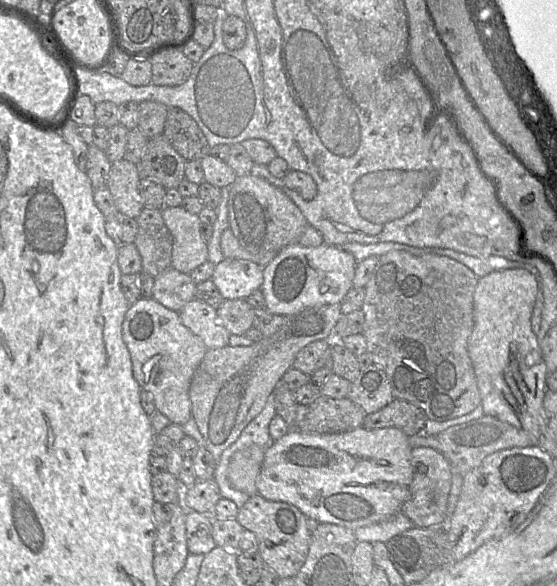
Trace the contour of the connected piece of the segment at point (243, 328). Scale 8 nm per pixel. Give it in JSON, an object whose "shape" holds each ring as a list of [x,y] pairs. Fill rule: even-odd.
{"shape":[[[227,299],[216,309],[221,324],[231,335],[244,335],[253,326],[253,307],[245,299]]]}

